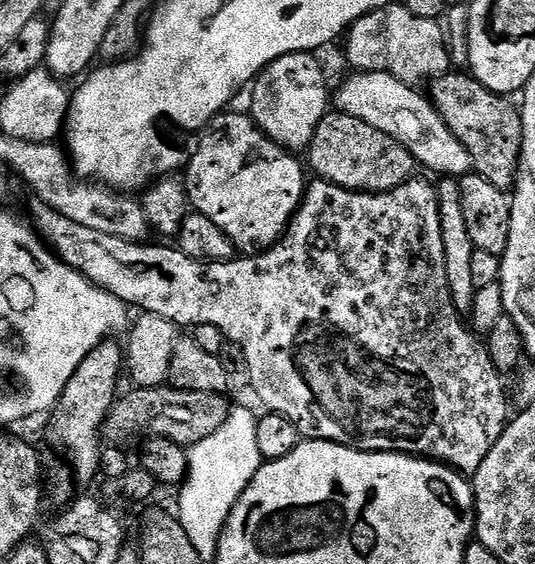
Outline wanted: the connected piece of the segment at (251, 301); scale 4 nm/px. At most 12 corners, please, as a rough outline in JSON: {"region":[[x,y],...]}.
{"region":[[313,179],[200,264],[34,227],[129,309],[242,346],[301,437],[474,474],[510,392],[440,194]]}

